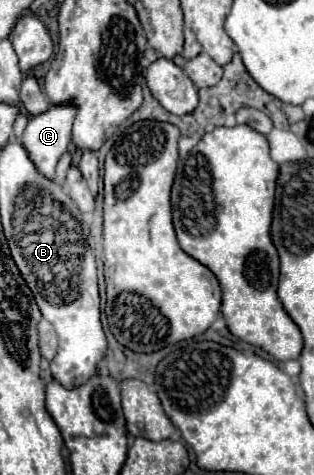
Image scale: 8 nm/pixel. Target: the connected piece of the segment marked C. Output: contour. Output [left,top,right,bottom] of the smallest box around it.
[23,102,77,178]

